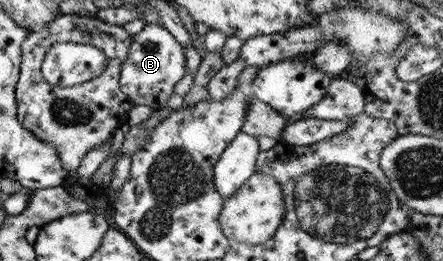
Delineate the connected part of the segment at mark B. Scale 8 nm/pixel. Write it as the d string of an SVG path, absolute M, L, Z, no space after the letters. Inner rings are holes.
M145 24L143 28L132 36L129 45L129 54L121 63L119 71L118 86L134 105L150 107L153 111L166 106L169 96L174 95L173 85L187 76L186 64L184 63L184 47L175 40L167 31L167 27L161 24Z

